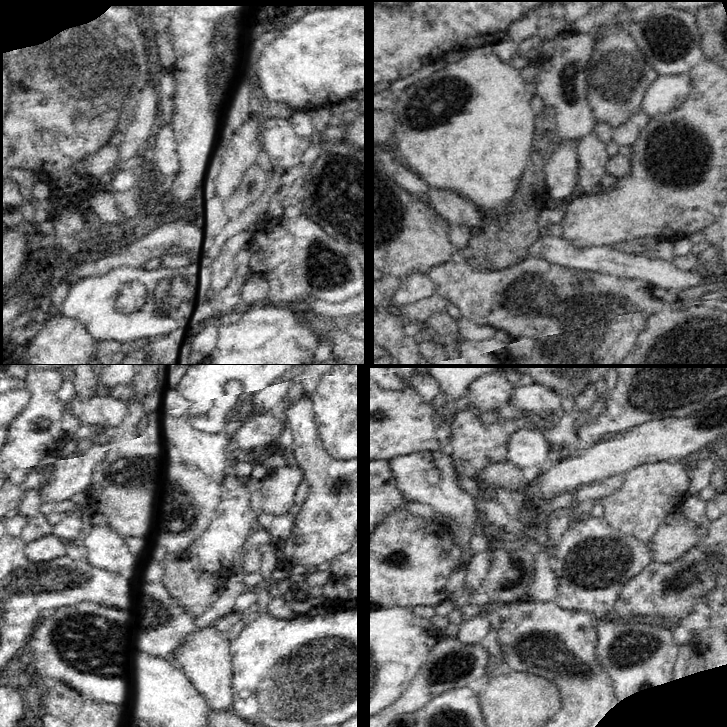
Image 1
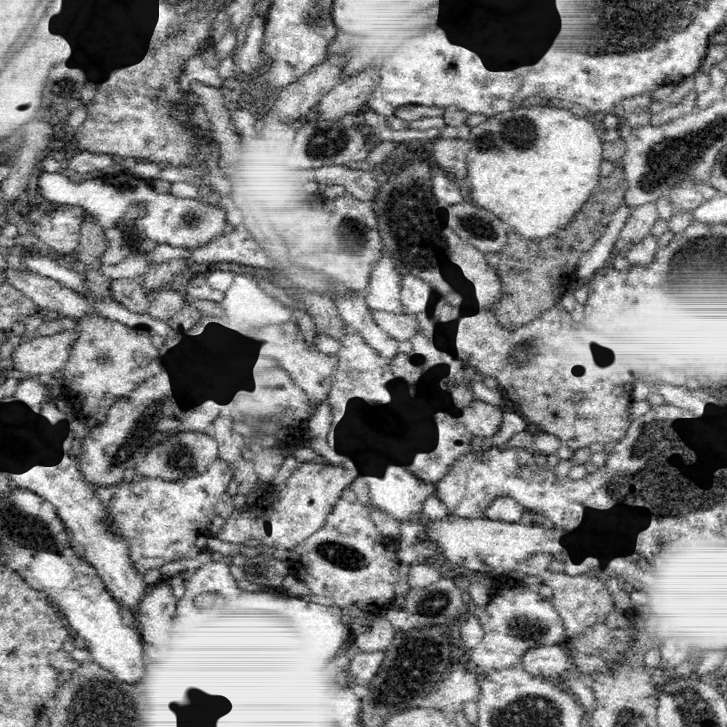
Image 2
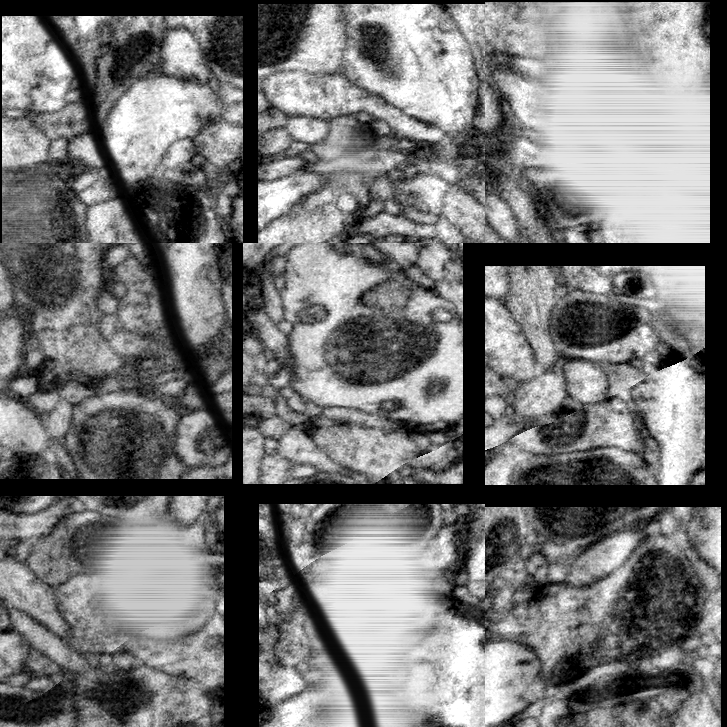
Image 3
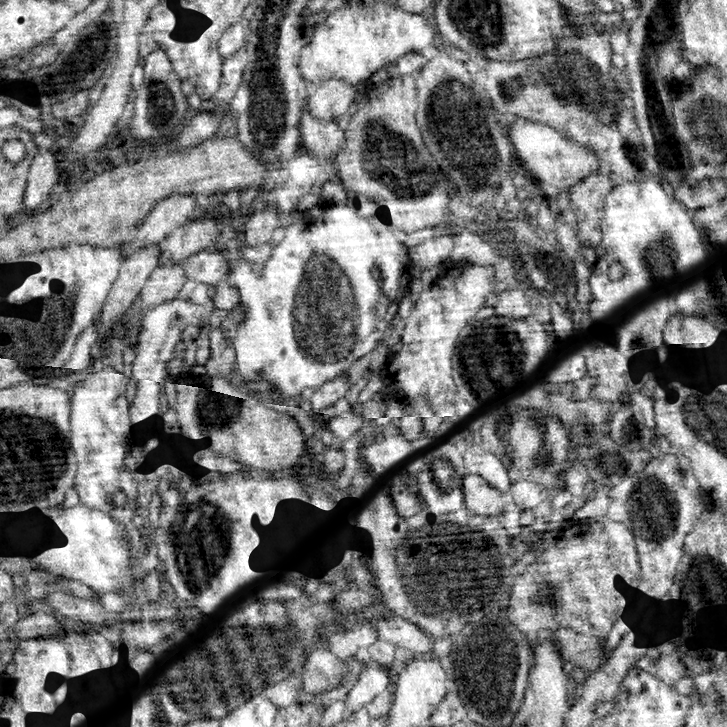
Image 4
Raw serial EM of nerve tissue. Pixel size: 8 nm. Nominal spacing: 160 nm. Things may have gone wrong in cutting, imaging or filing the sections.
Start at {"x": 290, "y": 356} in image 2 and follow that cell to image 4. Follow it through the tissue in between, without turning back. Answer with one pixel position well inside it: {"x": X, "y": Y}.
{"x": 495, "y": 365}

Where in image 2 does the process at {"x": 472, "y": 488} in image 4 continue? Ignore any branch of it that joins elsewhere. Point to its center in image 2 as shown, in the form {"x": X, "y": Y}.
{"x": 480, "y": 420}

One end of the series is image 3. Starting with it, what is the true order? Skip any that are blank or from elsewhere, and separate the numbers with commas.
3, 4, 1, 2

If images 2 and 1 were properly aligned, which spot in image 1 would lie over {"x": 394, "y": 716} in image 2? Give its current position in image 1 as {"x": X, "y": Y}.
{"x": 501, "y": 687}

